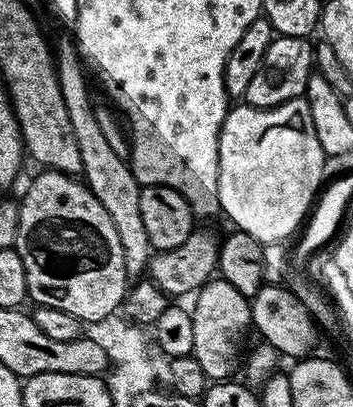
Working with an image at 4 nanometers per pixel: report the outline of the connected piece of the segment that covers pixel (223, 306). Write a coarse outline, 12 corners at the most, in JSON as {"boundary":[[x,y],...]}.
{"boundary":[[211,279],[191,311],[193,354],[209,381],[240,366],[251,303]]}

